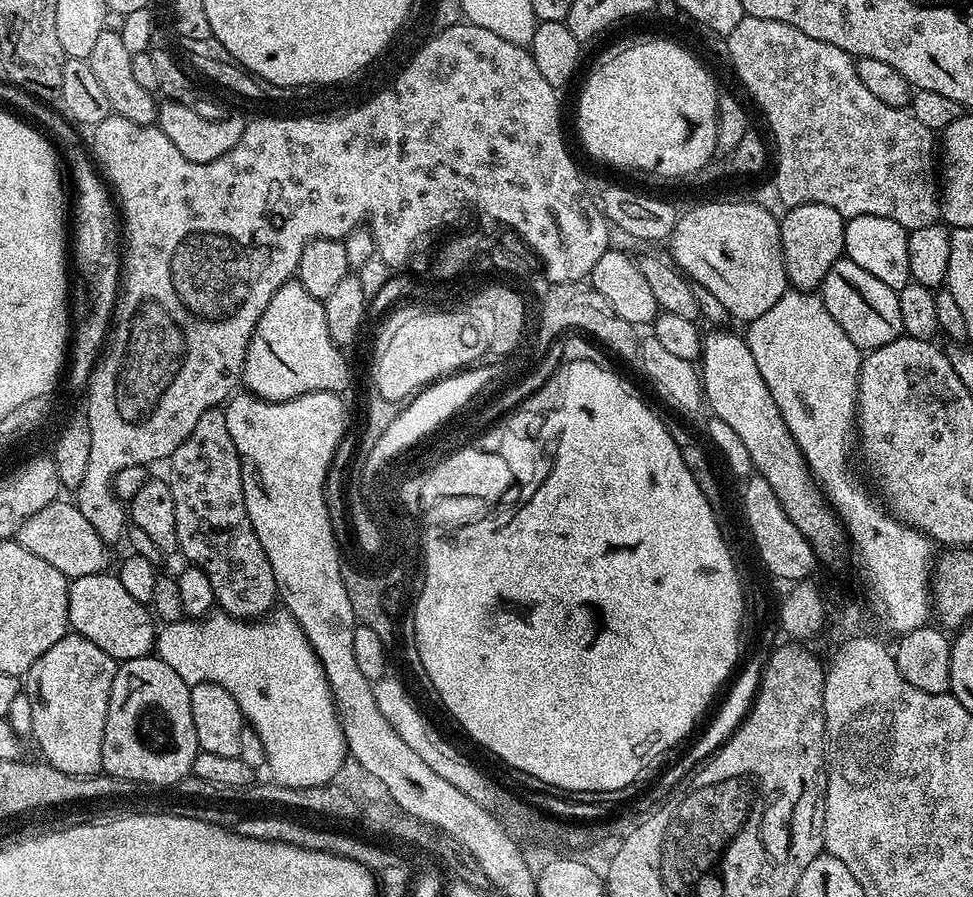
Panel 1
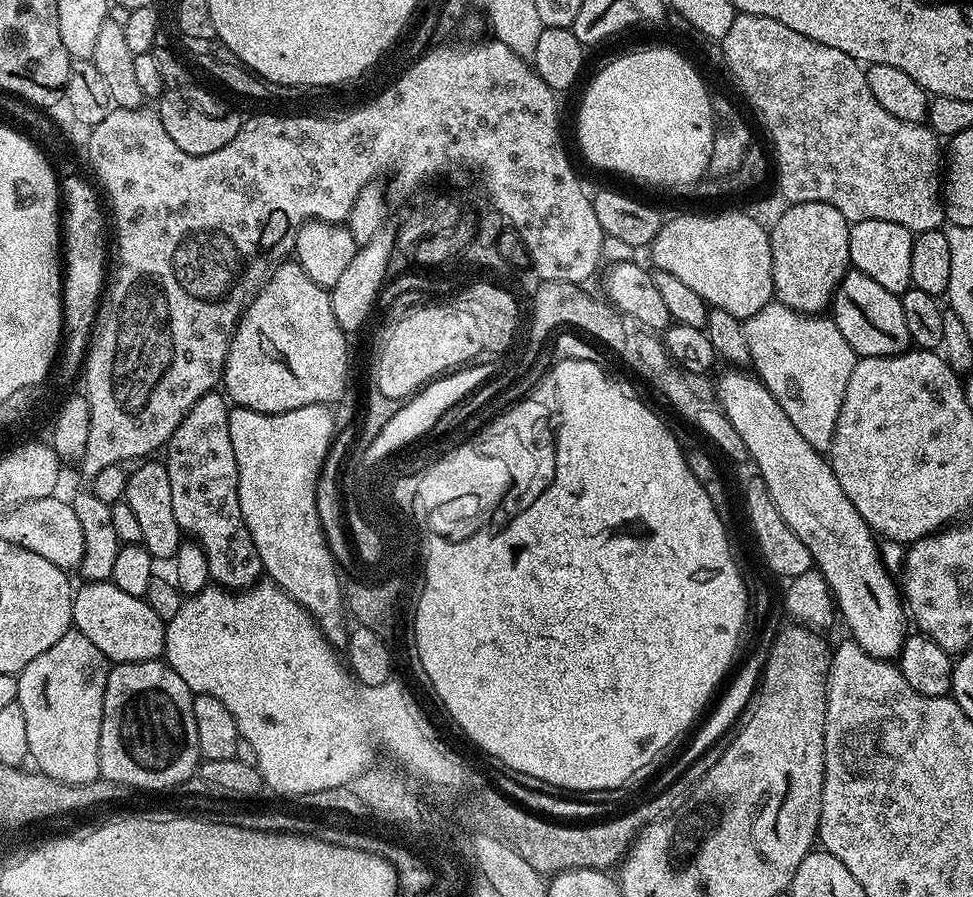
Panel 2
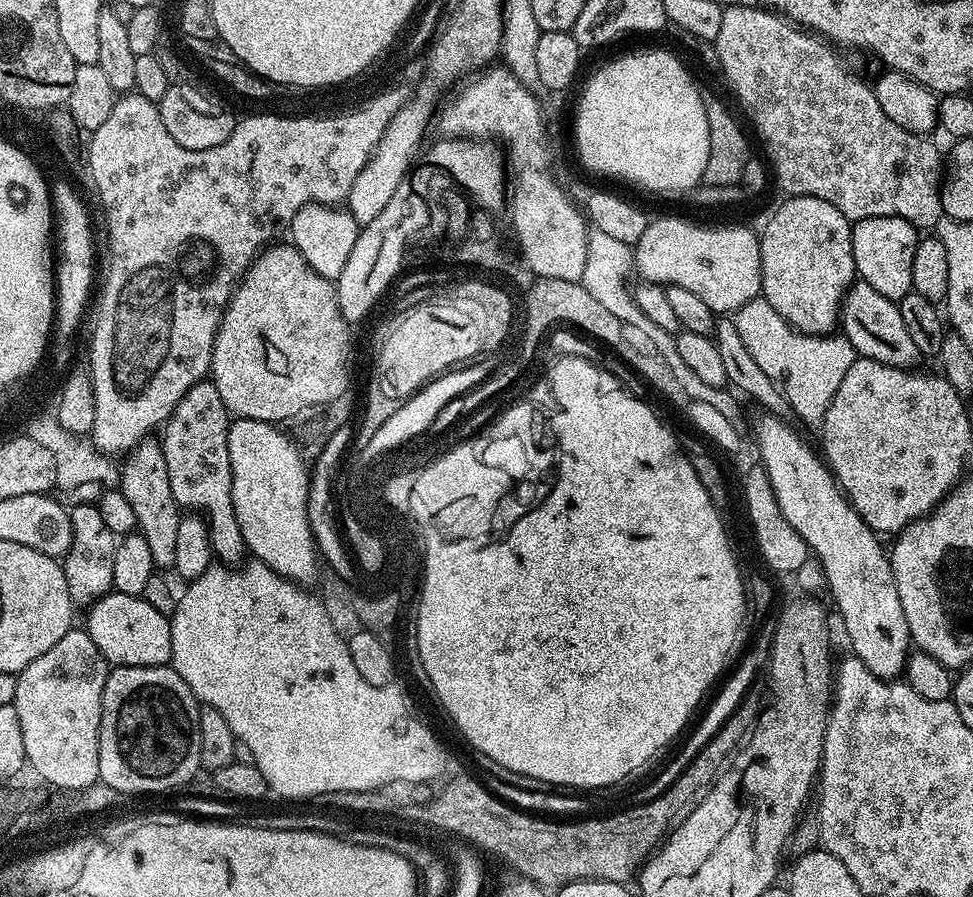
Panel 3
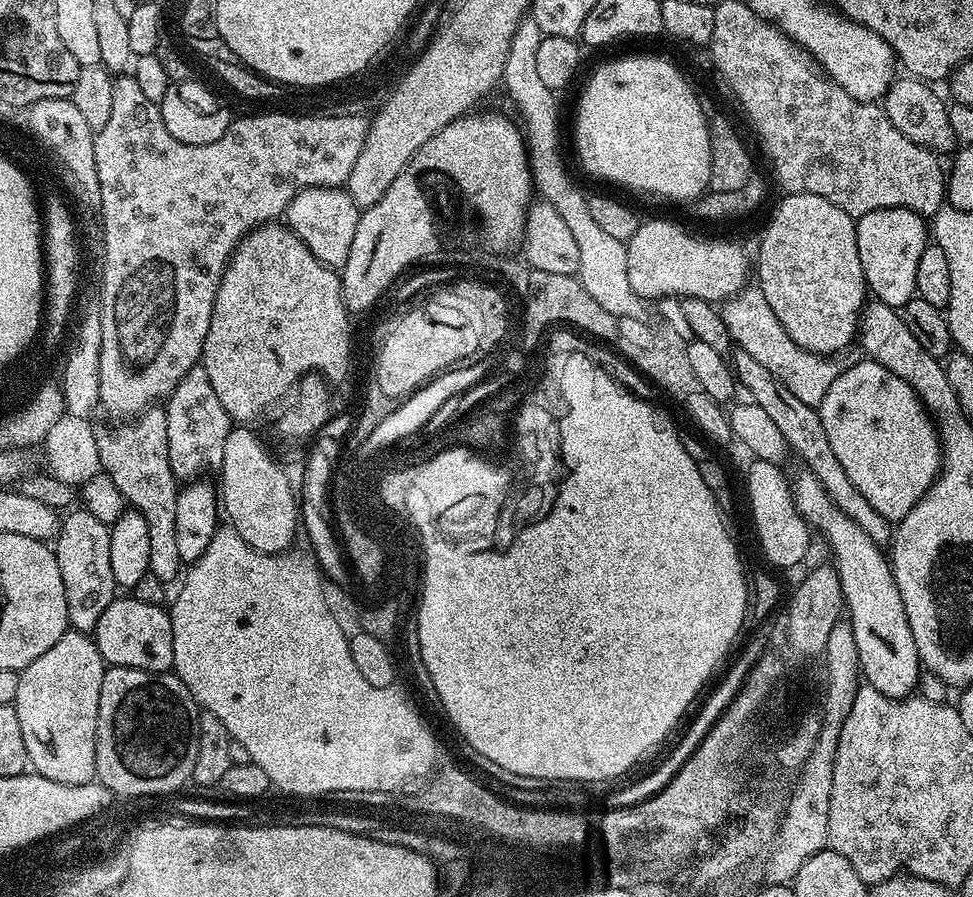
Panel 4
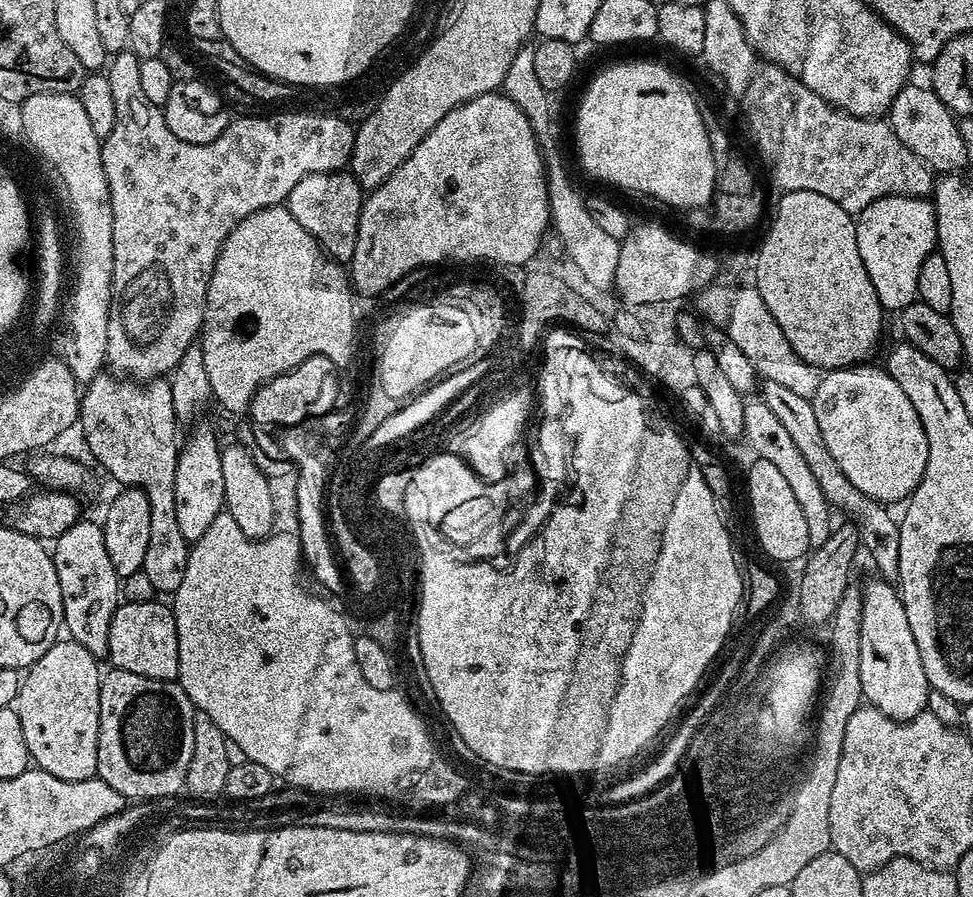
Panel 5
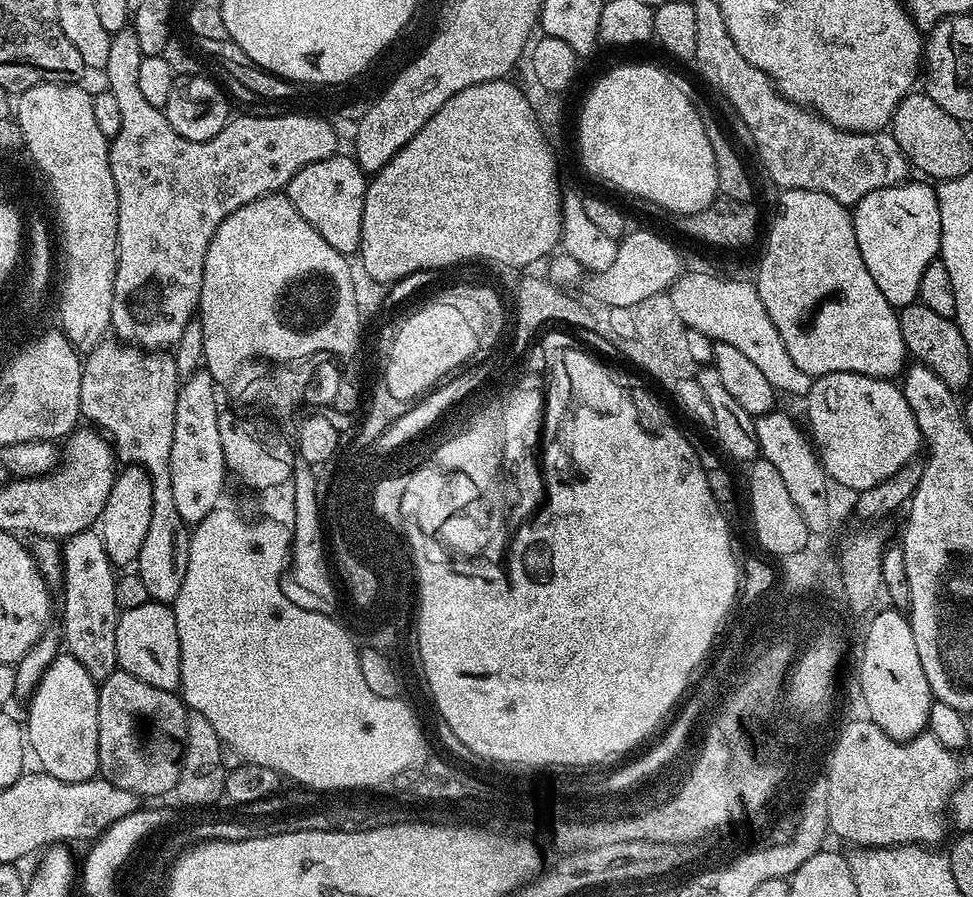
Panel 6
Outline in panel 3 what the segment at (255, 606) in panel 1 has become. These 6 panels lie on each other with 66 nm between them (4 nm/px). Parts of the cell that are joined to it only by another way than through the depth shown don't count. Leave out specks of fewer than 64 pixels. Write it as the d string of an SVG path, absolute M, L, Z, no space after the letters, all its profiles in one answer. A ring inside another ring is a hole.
M203 380L196 383L183 396L181 402L172 411L171 418L163 425L162 433L164 432L164 436L160 438L163 457L166 458L167 478L170 480L170 490L174 494L176 504L181 509L208 516L213 553L221 563L228 566L241 563L245 559L243 556L246 556L247 553L241 527L238 526L237 515L234 514L233 510L233 476L230 470L229 456L229 426L231 421L229 410L222 402L222 396L217 387L210 380Z

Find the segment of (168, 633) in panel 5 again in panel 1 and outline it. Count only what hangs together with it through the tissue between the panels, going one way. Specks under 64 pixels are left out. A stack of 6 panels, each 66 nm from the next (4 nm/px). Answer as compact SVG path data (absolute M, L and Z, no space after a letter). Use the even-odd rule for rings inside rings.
M95 572L72 580L68 585L68 623L75 635L94 642L117 662L149 655L156 647L157 621L145 605L130 598L119 575Z

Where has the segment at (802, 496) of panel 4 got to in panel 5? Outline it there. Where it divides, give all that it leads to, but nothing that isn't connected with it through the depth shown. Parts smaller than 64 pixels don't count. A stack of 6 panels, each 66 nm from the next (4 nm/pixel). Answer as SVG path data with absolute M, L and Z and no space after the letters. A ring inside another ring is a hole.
M873 578L865 586L862 612L862 690L864 700L892 720L912 720L928 707L929 686L926 670L922 670L922 658L918 654L918 642L910 634L910 622L906 622L904 603L900 601L897 589L887 580Z

